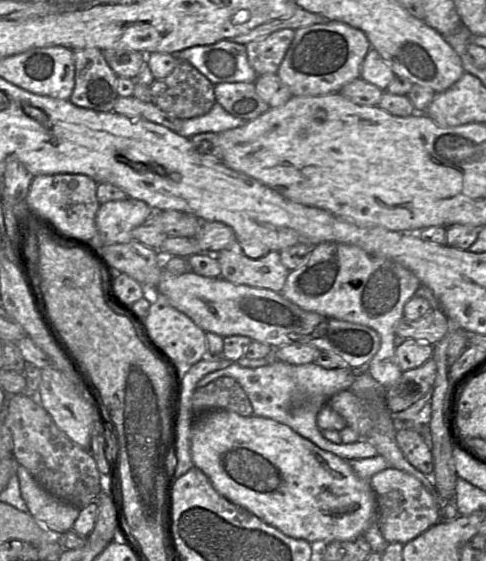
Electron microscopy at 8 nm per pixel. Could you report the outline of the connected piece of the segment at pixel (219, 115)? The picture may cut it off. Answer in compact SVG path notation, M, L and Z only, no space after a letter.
M215 102L206 114L182 119L181 128L177 133L183 137L191 138L205 132L220 133L240 127L245 122L245 120L231 115L219 103Z

